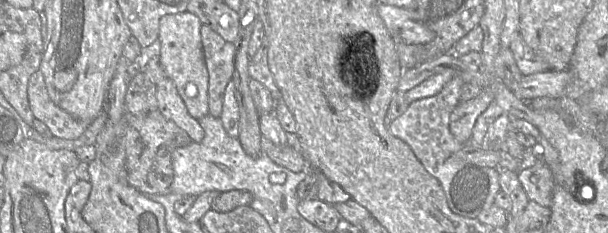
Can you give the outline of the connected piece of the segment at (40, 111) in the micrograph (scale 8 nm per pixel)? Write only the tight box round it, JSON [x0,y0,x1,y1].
[27,70,88,139]

